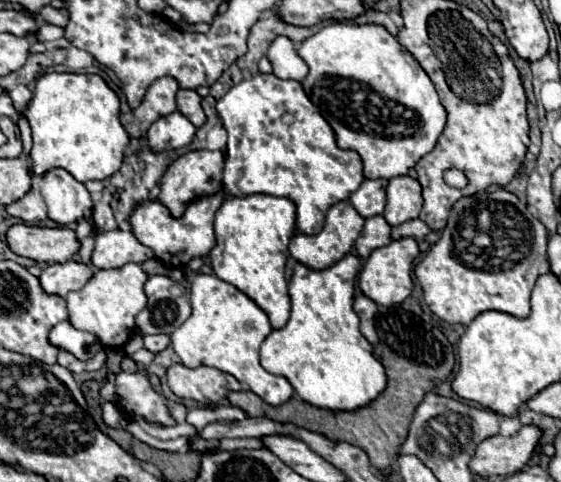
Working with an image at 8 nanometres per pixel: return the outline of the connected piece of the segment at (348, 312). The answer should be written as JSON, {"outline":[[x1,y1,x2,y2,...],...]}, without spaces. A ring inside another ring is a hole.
{"outline":[[345,255,325,271,313,271,297,263,289,281,291,317,283,329,271,331,271,335,261,345,261,367,273,375,285,377,305,403,319,409,355,411,377,399,377,395,387,387,385,369,375,359,371,343,367,343,367,339,361,335,359,317,353,311,353,291,359,267,361,263,355,255]]}

